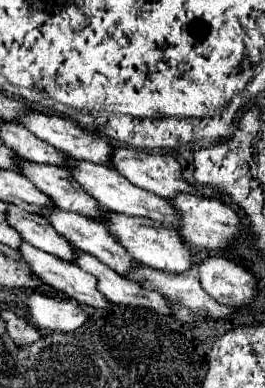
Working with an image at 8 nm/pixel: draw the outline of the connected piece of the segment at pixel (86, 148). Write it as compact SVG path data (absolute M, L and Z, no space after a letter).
M28 110L28 114L20 114L20 124L36 134L40 140L56 146L72 158L90 160L94 164L108 164L112 152L108 138L94 136L68 118Z

